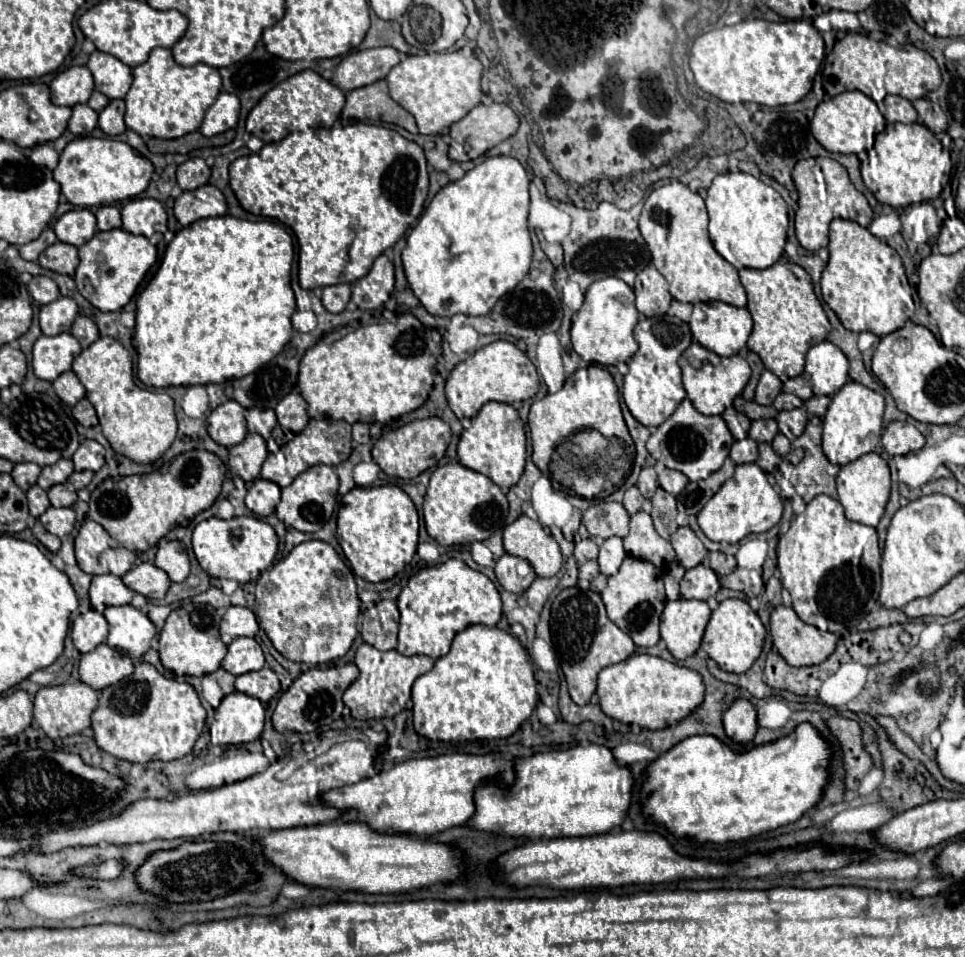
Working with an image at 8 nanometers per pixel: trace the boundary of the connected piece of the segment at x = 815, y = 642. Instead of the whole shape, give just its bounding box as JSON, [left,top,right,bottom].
[769,606,837,666]

